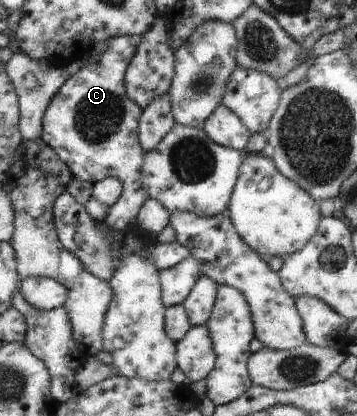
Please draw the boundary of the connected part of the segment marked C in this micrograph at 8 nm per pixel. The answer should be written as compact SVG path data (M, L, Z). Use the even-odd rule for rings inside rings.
M117 36L107 40L106 50L98 56L91 56L82 66L52 95L42 115L42 131L39 139L48 145L53 153L67 166L73 178L80 182L92 183L105 178L115 178L121 182L119 199L109 207L102 219L114 230L123 231L137 224L139 208L148 198L142 182L142 163L145 155L137 139L138 119L142 110L132 102L124 88L124 73L134 52L136 38Z

